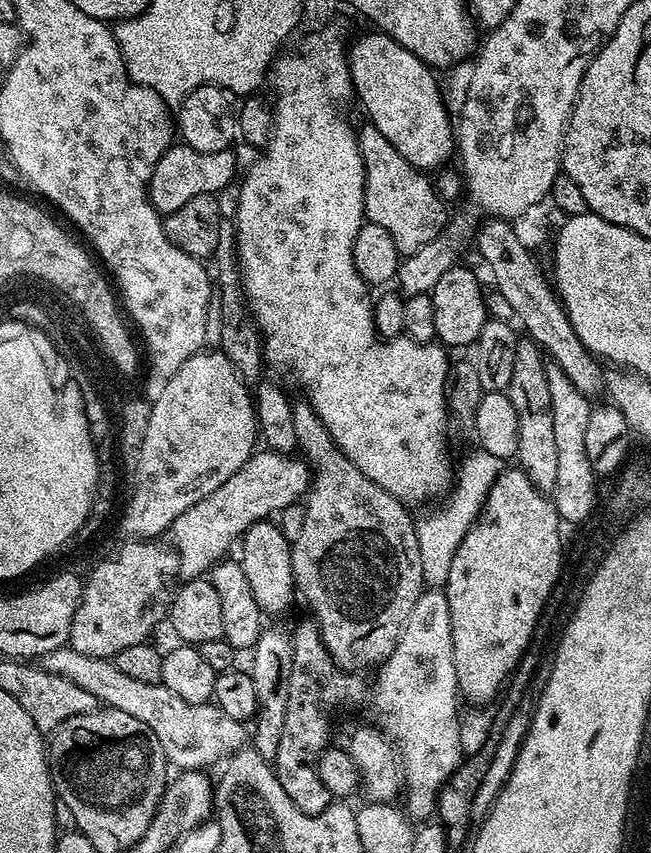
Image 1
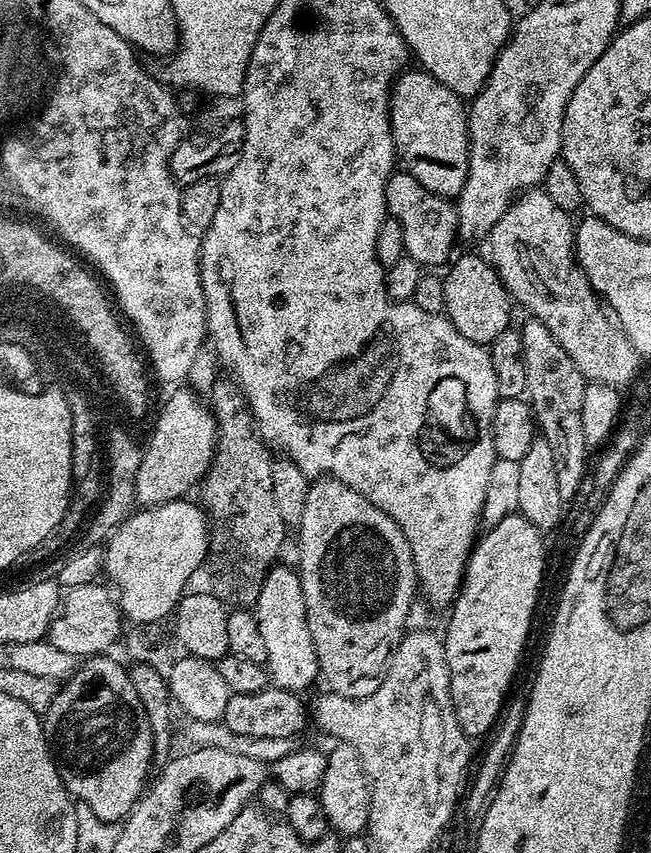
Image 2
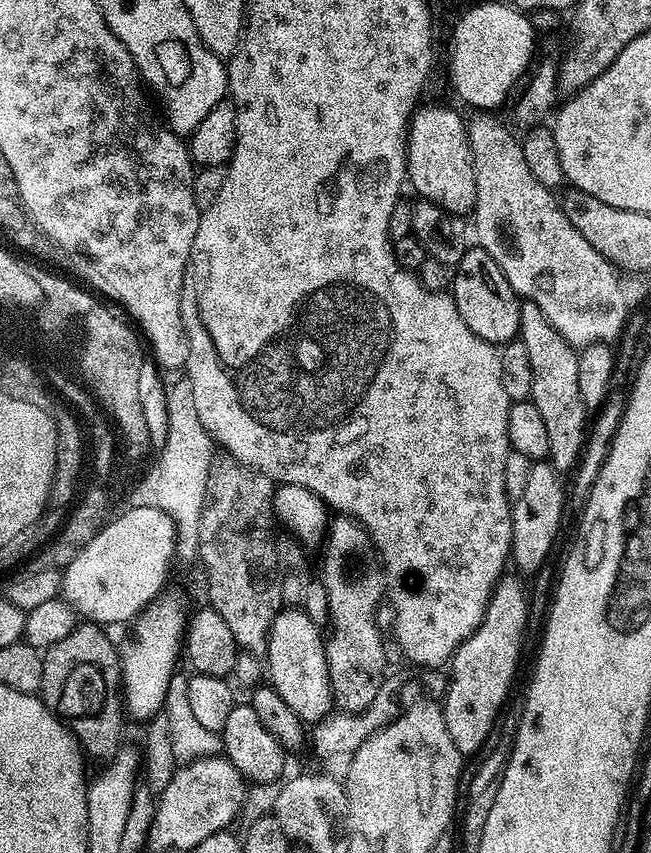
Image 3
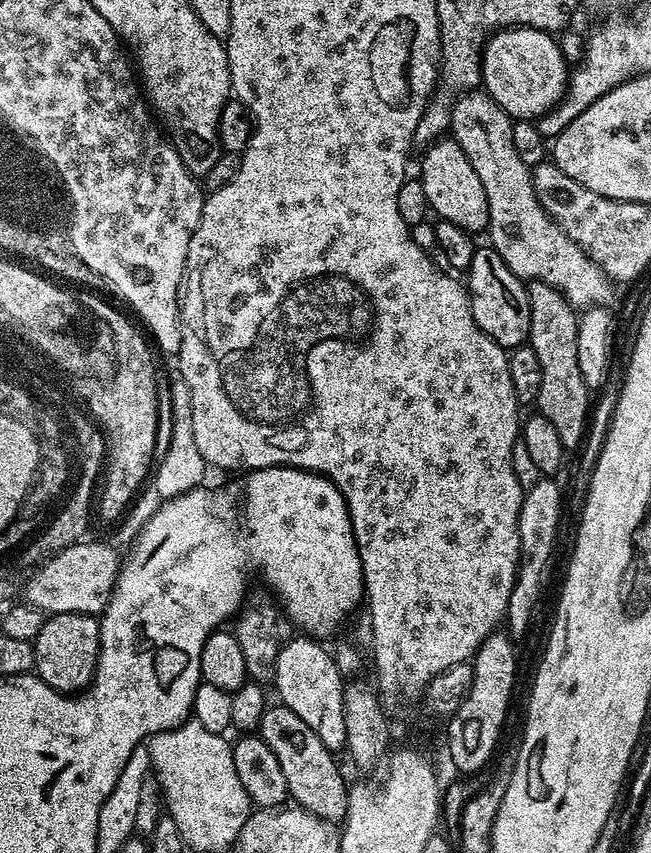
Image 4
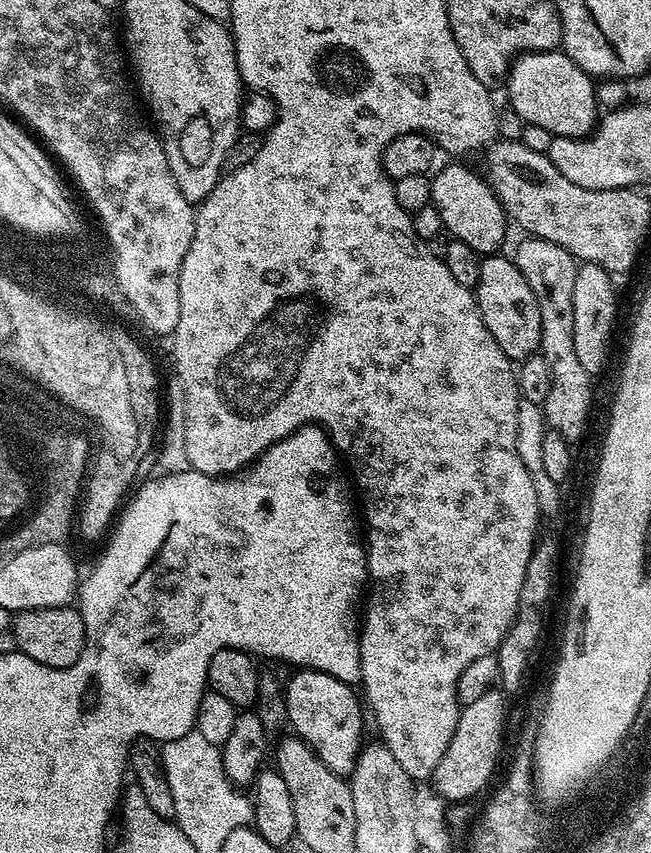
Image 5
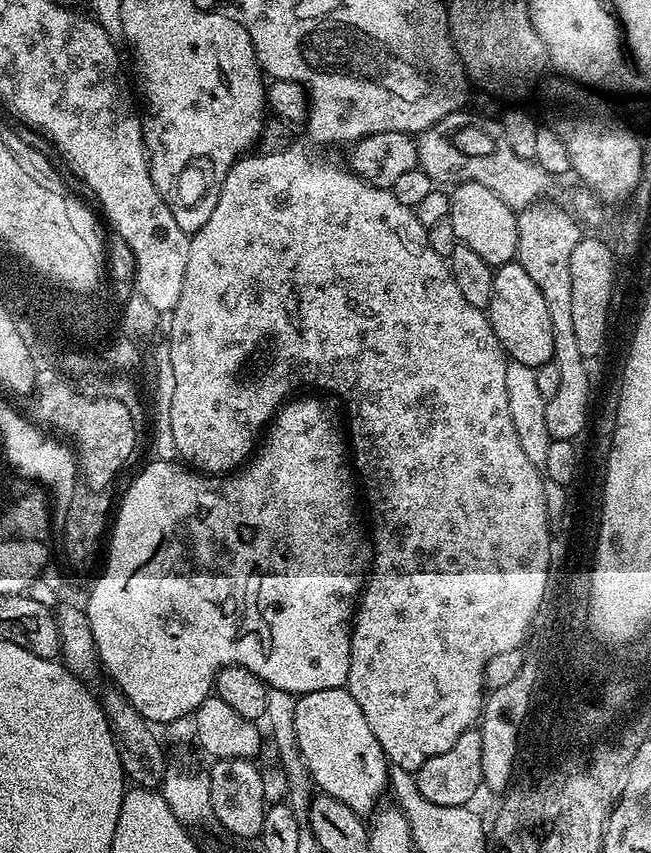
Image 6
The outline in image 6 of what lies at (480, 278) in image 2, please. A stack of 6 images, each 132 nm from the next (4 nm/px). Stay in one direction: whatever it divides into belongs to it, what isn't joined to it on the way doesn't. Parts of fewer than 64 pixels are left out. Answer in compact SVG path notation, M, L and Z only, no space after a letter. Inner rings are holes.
M520 263L502 264L495 269L494 294L486 315L509 361L534 369L553 363L554 330L550 326L550 310L546 310L538 286L534 286L530 274L522 270Z

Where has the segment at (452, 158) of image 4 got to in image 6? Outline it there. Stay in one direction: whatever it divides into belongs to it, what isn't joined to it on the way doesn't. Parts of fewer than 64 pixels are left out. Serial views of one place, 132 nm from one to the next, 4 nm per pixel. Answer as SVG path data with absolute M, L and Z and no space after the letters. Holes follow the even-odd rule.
M466 182L451 189L448 201L450 202L448 221L450 226L454 226L454 234L459 243L470 246L470 250L474 250L474 254L478 254L482 262L493 266L511 264L516 260L517 213L513 212L510 206L506 206L506 202L498 198L498 194L486 190L486 186L478 186L478 182Z

